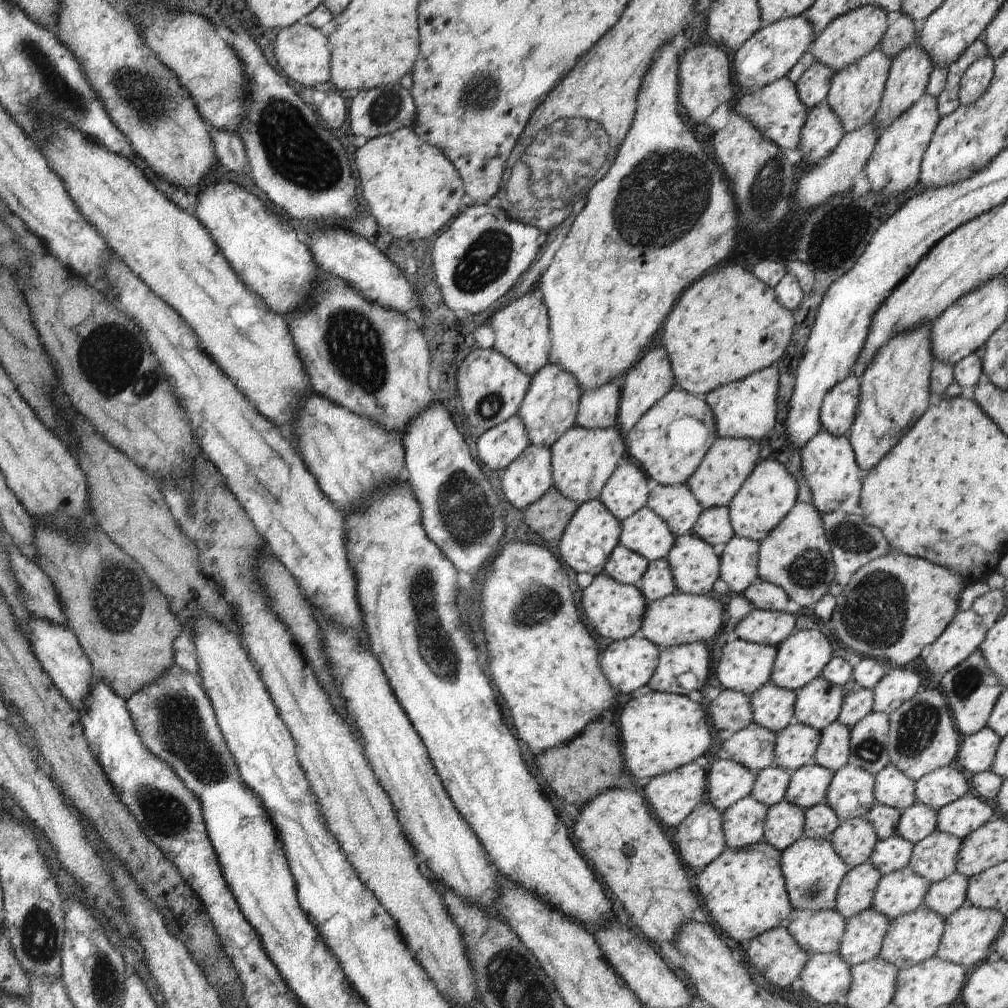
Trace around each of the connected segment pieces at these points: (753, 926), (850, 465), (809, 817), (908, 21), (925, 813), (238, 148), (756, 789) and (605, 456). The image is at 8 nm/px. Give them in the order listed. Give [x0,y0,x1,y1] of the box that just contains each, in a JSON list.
[[695,840,793,942],[801,427,866,515],[804,802,842,839],[878,13,918,59],[896,802,937,844],[209,126,248,170],[750,764,790,807],[551,425,624,505]]

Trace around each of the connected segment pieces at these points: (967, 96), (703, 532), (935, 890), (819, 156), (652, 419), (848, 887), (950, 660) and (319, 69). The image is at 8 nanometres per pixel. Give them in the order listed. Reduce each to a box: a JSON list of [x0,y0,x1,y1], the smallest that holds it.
[[959,56,995,105],[690,507,735,546],[924,872,967,918],[797,100,845,164],[625,386,718,485],[835,862,883,919],[925,609,987,674],[274,22,331,88]]

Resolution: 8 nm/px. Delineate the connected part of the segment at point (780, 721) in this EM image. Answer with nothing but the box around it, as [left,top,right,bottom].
[749,683,795,733]

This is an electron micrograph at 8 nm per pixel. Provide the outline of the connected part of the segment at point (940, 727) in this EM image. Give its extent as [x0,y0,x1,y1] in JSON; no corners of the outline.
[889,690,960,781]

